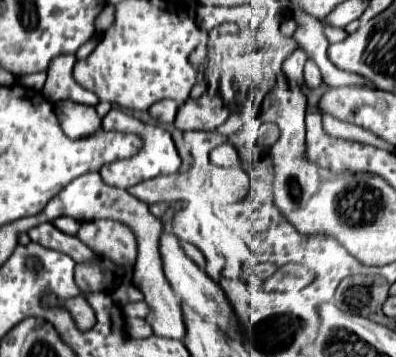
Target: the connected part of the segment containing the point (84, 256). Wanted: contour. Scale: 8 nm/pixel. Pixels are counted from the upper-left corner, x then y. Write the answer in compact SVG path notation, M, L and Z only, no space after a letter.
M41 223L41 225L33 227L33 229L29 229L27 235L31 237L33 243L39 243L39 245L43 245L47 249L67 253L75 263L93 261L93 257L95 257L95 253L87 245L83 245L77 237L59 231L57 227L53 227L53 223Z

